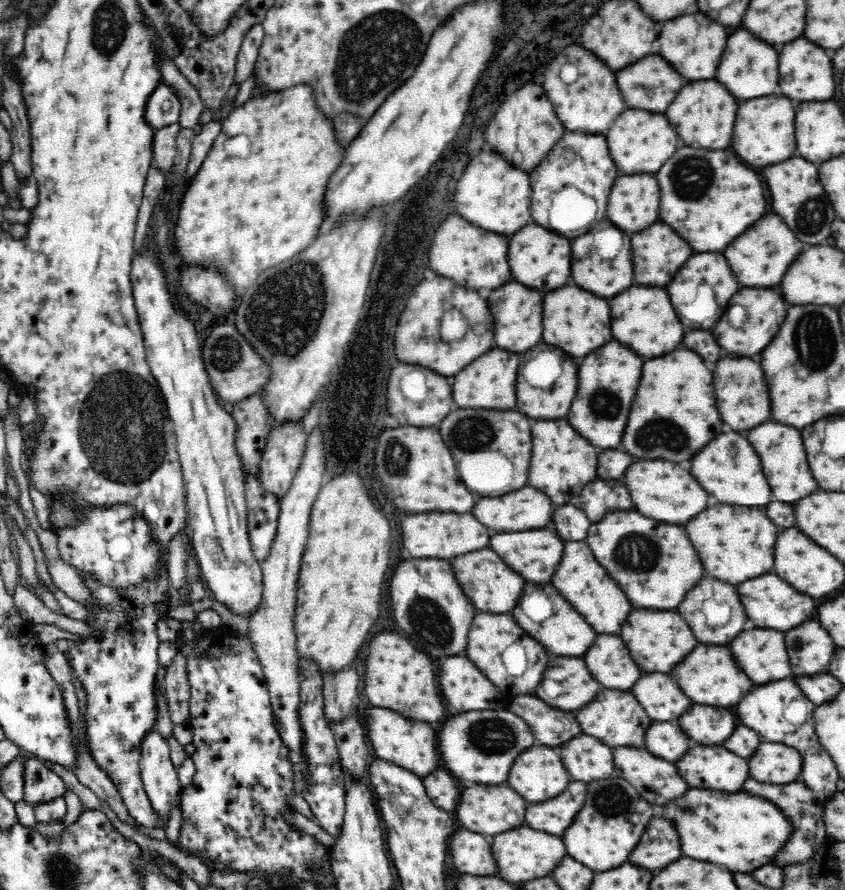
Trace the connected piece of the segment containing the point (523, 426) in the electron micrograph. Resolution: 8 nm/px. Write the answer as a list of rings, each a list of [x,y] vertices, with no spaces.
[[[460,408],[454,410],[440,424],[440,432],[446,446],[454,452],[456,460],[462,460],[462,452],[500,451],[514,464],[514,482],[508,490],[522,488],[528,482],[528,466],[532,458],[532,430],[530,418],[516,410],[486,410],[486,408]]]

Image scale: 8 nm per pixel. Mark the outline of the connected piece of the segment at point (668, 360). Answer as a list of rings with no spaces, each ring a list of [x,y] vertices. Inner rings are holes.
[[[674,350],[660,358],[646,360],[642,384],[622,436],[622,448],[640,459],[690,460],[724,432],[724,422],[716,402],[714,372],[694,350]]]

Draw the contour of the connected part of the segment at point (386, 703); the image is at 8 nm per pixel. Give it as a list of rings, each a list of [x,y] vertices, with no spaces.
[[[380,634],[370,642],[364,693],[374,706],[390,708],[406,718],[436,722],[446,714],[432,660],[398,634]]]

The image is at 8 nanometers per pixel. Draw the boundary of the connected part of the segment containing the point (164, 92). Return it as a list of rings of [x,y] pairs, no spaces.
[[[168,83],[158,85],[146,102],[145,117],[156,130],[178,121],[180,112],[180,98],[177,96],[176,89],[170,87]]]

